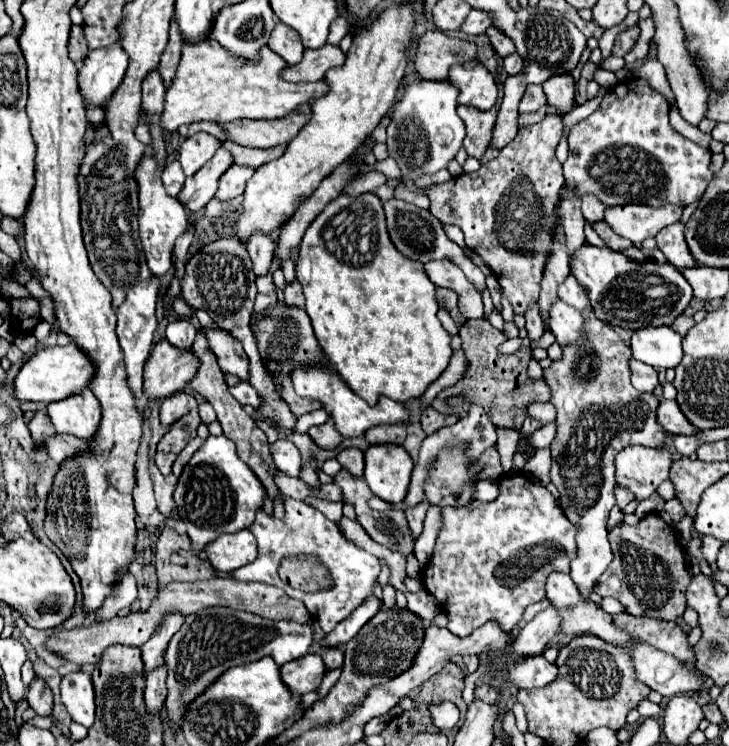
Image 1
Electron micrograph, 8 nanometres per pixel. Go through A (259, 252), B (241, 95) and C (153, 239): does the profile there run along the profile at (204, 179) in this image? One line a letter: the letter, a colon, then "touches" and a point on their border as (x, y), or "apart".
A: apart
B: apart
C: touches (183, 205)

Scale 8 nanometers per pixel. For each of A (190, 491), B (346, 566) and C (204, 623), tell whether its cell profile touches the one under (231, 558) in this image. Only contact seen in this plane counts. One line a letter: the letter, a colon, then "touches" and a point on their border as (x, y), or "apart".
A: touches (224, 534)
B: touches (256, 549)
C: apart

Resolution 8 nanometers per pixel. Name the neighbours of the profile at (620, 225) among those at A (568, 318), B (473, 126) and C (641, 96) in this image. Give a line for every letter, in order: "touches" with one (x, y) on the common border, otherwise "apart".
A: apart
B: apart
C: touches (647, 204)

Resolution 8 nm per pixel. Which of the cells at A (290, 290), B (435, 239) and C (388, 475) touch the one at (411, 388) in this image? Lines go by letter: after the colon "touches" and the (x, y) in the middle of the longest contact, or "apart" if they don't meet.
A: touches (302, 291)
B: touches (392, 242)
C: apart

